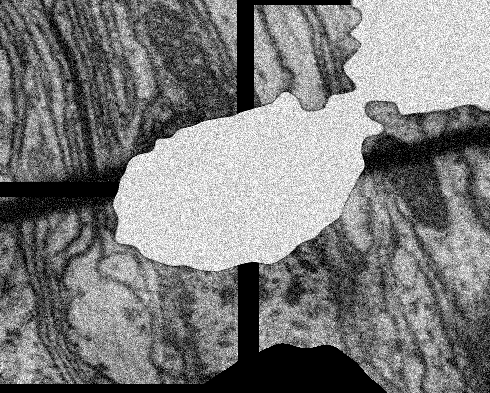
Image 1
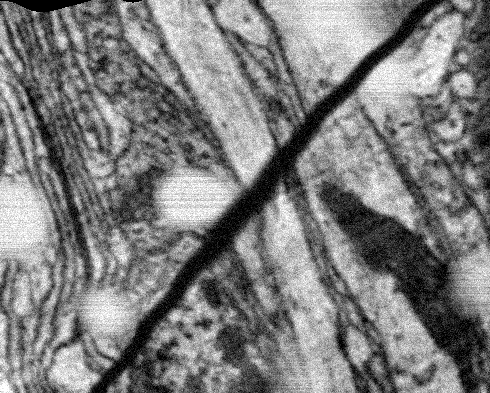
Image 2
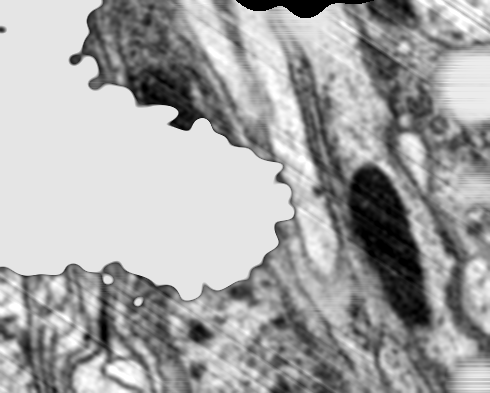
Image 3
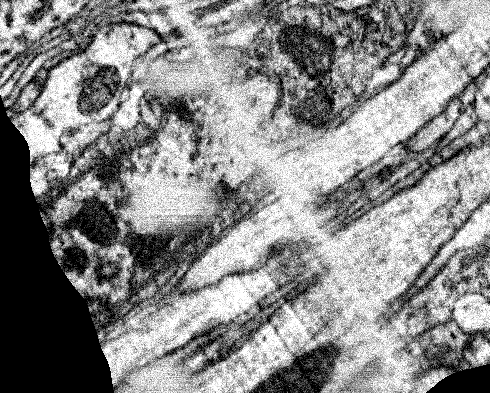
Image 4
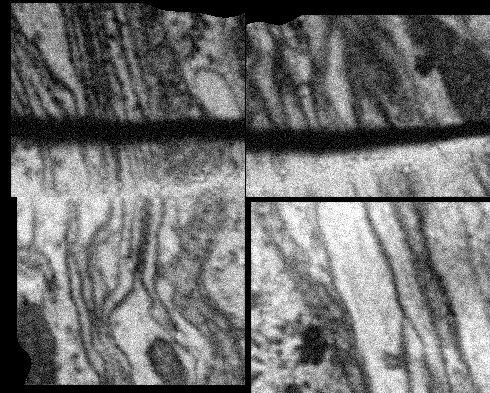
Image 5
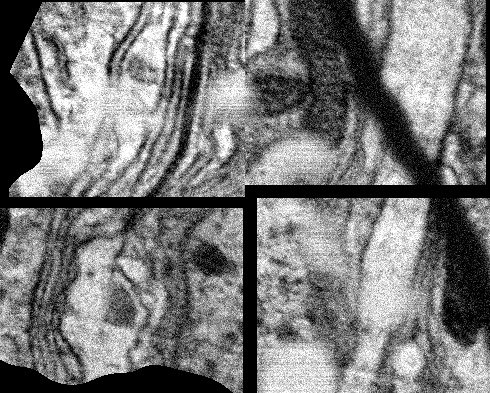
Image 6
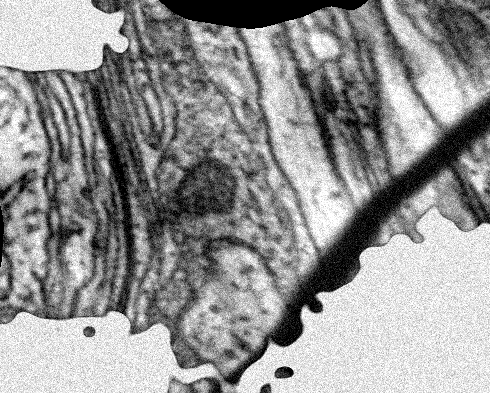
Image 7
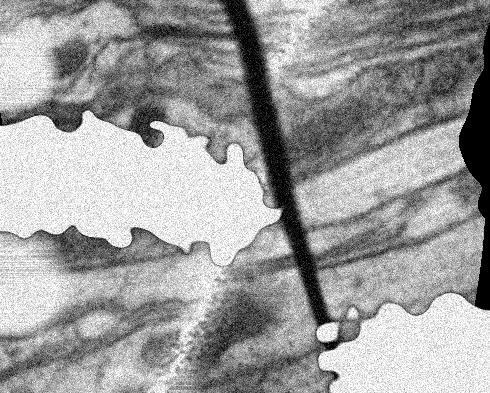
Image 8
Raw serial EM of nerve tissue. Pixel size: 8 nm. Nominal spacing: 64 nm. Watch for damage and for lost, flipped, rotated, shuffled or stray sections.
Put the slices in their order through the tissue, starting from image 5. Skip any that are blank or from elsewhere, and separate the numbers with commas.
5, 7, 4, 2, 8, 6, 1, 3

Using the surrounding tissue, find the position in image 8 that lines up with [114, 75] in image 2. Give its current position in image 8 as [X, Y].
[377, 83]

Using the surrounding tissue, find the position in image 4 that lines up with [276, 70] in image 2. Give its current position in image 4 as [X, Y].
[458, 137]

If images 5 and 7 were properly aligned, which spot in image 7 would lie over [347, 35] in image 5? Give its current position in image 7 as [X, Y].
[378, 23]

